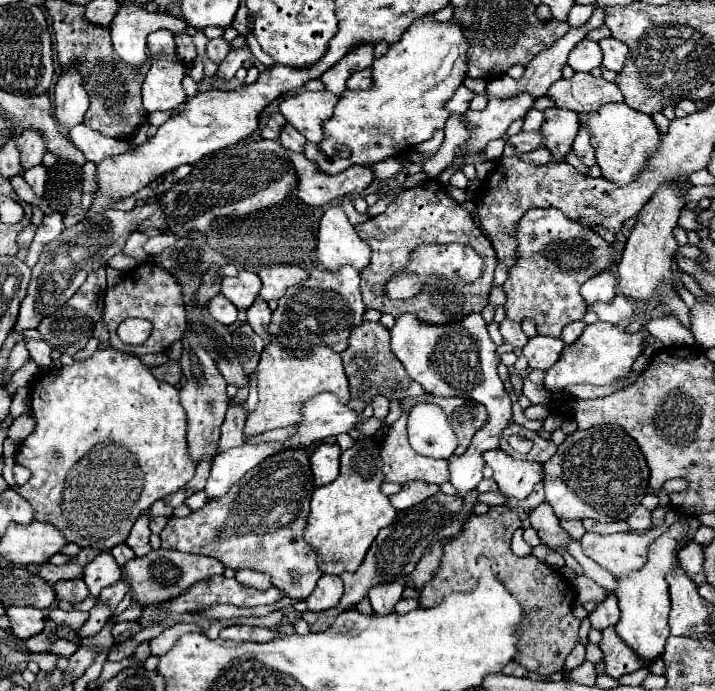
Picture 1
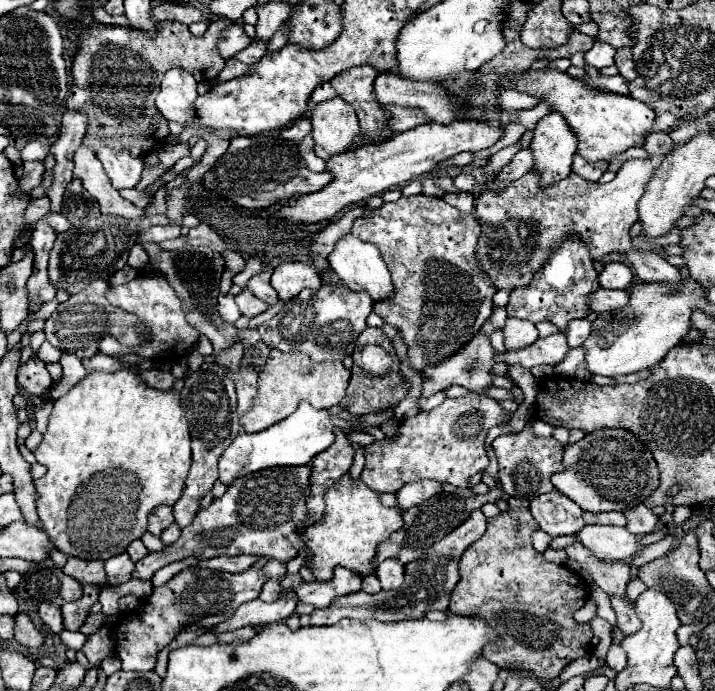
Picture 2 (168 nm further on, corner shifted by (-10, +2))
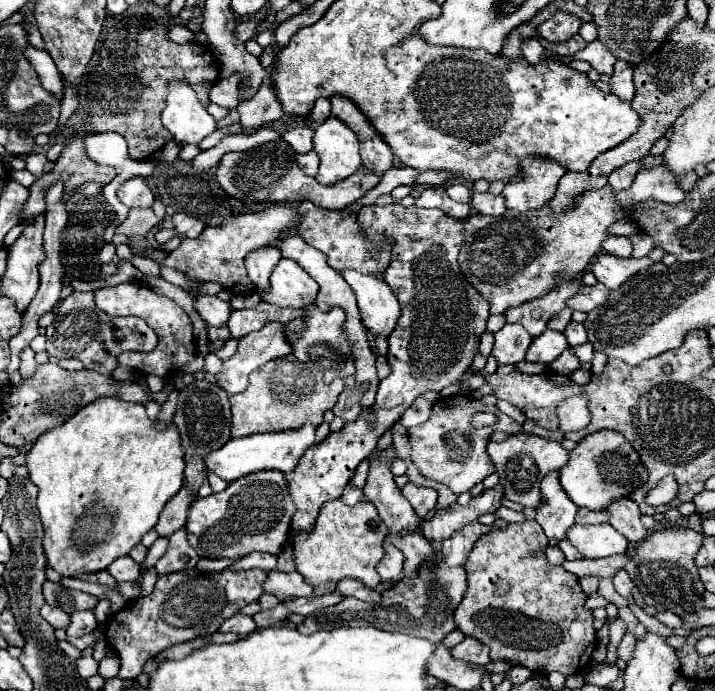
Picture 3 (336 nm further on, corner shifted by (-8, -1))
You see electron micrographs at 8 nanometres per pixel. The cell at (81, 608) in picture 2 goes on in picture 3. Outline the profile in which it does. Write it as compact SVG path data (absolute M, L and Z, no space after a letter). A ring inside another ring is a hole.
M74 611L70 615L70 625L66 627L68 637L82 637L86 633L92 633L98 627L98 621L92 611Z

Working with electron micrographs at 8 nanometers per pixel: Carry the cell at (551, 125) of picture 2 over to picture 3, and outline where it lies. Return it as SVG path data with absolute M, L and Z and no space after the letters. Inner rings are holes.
M528 155L520 161L520 173L504 187L506 207L528 211L554 197L560 177L566 173L558 161L544 155Z

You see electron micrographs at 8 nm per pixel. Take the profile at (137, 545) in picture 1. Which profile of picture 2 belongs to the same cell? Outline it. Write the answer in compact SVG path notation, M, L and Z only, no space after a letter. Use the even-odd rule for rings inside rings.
M160 506L160 508L156 508L156 510L152 512L152 516L150 516L148 532L152 532L154 536L160 536L172 522L174 522L172 508L170 508L170 506Z

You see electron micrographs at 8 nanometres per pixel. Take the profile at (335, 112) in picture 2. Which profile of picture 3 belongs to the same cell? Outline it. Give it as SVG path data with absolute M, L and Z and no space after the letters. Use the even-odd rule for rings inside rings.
M330 115L314 133L314 151L320 157L316 179L330 185L356 173L362 163L358 149L360 143L356 133L338 117Z

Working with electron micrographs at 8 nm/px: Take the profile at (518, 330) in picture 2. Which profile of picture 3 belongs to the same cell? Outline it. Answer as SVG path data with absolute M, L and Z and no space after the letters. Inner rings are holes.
M508 323L494 333L492 355L500 365L514 365L518 361L524 361L530 343L532 337L520 323Z

